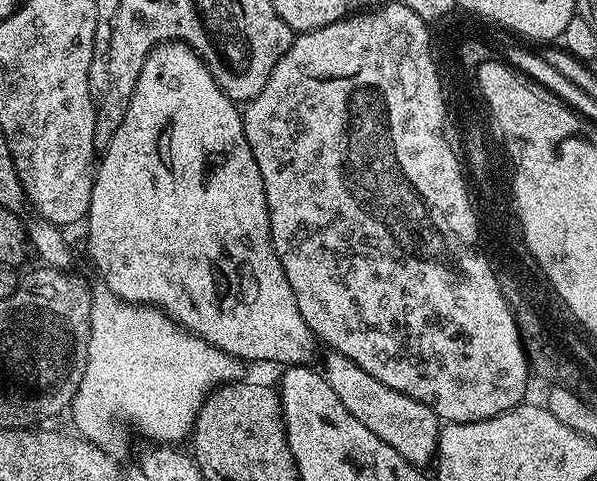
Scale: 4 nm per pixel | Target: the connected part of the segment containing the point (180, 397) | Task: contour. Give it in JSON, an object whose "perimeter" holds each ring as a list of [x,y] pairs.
{"perimeter":[[[105,289],[99,291],[99,295],[97,292],[90,300],[90,336],[84,377],[68,408],[68,415],[74,418],[73,430],[83,439],[104,448],[112,456],[117,456],[118,451],[126,447],[126,439],[118,428],[121,419],[139,427],[147,435],[147,440],[181,444],[181,439],[191,434],[207,395],[224,383],[241,380],[243,364],[210,343],[205,343],[199,335],[193,335],[186,328],[179,327],[165,311],[147,307],[144,303],[129,303]]]}

